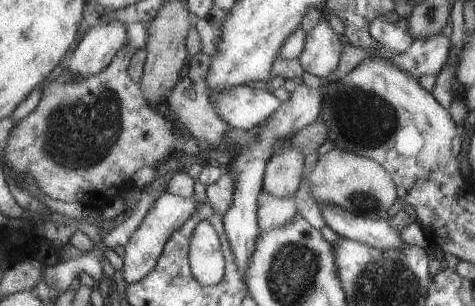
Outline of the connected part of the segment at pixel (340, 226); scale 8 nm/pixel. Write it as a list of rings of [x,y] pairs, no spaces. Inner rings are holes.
[[[326,204],[320,208],[327,225],[342,237],[364,242],[384,252],[410,248],[410,244],[402,238],[402,230],[395,228],[389,217],[372,220],[372,218],[353,214],[350,210],[336,204],[334,206]]]

